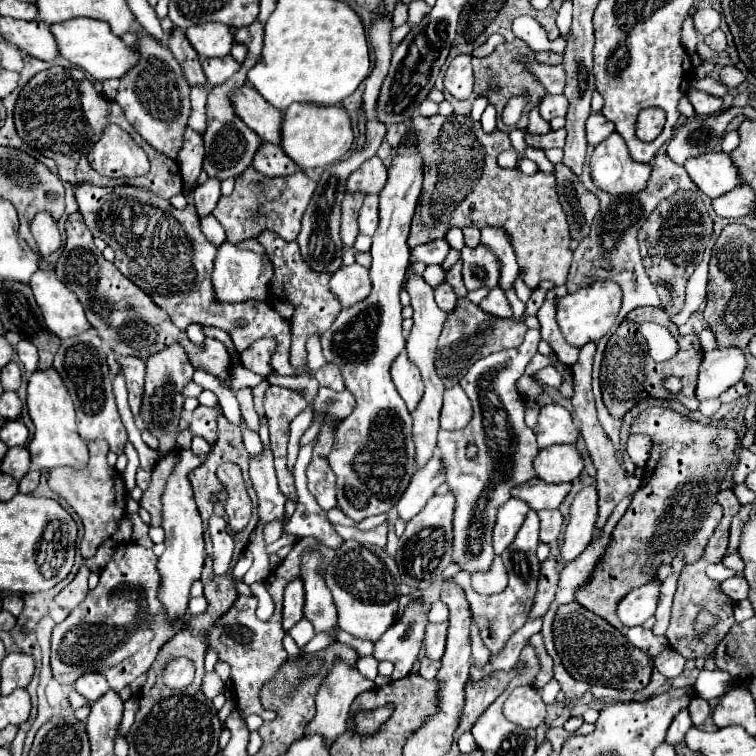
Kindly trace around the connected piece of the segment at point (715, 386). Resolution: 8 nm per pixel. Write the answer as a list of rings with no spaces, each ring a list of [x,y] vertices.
[[[739,347],[713,349],[705,353],[699,369],[697,399],[705,401],[711,397],[719,397],[725,389],[741,381],[745,365],[747,365],[745,353]]]

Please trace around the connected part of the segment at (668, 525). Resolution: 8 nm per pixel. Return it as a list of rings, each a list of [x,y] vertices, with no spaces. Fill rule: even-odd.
[[[657,405],[641,411],[629,433],[651,437],[651,457],[645,465],[641,487],[613,531],[613,541],[605,559],[601,559],[595,569],[591,583],[581,587],[575,595],[577,603],[597,613],[619,631],[625,627],[617,617],[617,601],[631,589],[657,579],[657,567],[663,563],[661,557],[671,557],[673,561],[677,555],[683,555],[685,563],[695,563],[705,553],[705,545],[723,515],[715,495],[737,451],[737,433],[733,429],[707,425]]]

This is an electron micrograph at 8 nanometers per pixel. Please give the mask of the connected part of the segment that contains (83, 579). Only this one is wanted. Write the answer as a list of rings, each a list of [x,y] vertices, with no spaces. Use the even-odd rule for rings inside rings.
[[[81,565],[79,573],[75,575],[75,579],[55,597],[55,603],[61,609],[75,609],[87,595],[87,577],[89,577],[89,569],[85,565]]]

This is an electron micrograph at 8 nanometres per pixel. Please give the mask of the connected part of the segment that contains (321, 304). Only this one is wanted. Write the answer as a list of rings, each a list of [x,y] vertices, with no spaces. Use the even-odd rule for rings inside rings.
[[[263,231],[257,241],[265,247],[273,267],[275,267],[275,277],[269,283],[269,291],[275,297],[285,297],[295,305],[295,313],[293,313],[293,343],[291,343],[291,365],[295,369],[301,369],[307,363],[307,349],[305,343],[309,339],[309,335],[323,335],[331,323],[335,321],[335,317],[341,313],[341,303],[339,299],[331,293],[329,289],[329,279],[331,273],[315,273],[301,257],[299,253],[299,245],[287,243],[285,239],[281,239],[277,233],[273,231]]]

